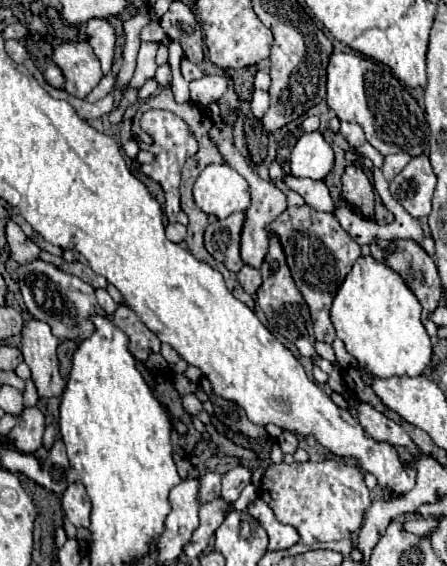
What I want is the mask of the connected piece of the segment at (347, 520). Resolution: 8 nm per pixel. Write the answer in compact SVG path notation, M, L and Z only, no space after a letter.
M342 458L306 464L270 464L260 482L258 496L264 498L282 524L290 524L298 530L304 544L350 538L360 530L364 512L372 504L362 468Z

